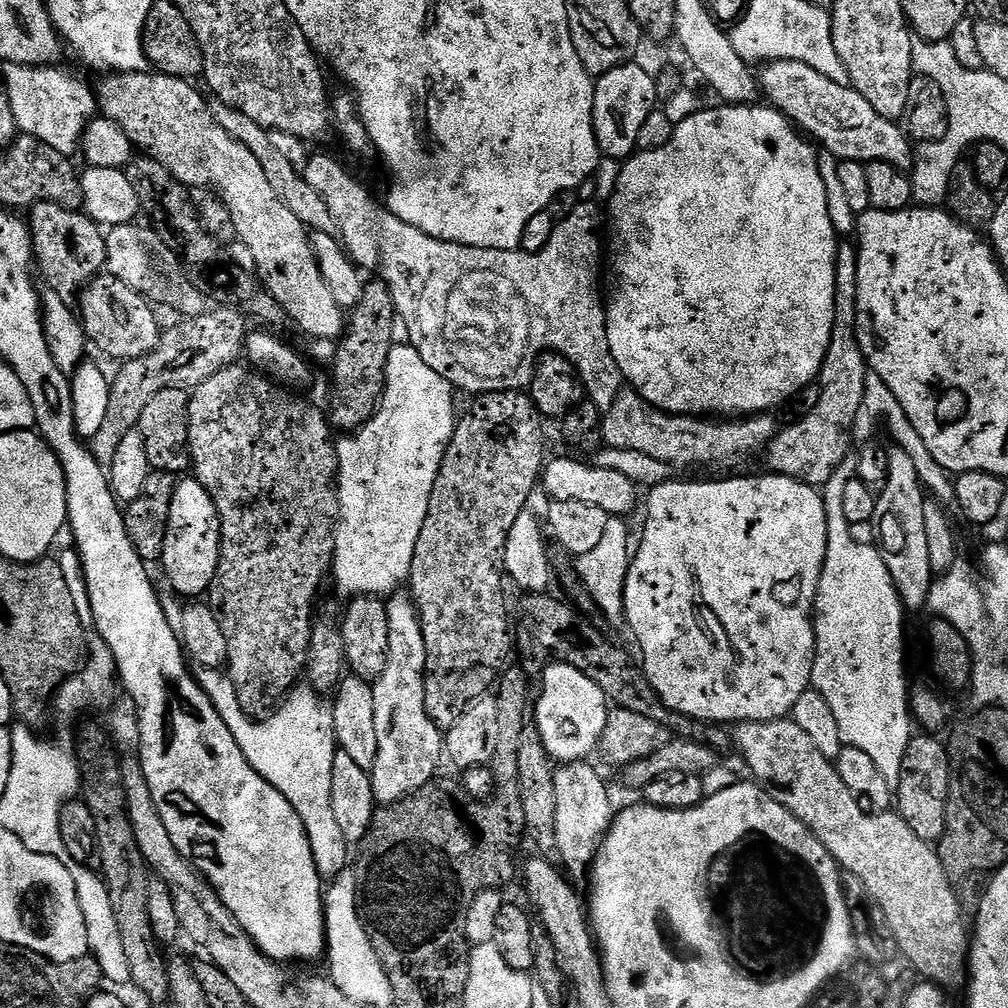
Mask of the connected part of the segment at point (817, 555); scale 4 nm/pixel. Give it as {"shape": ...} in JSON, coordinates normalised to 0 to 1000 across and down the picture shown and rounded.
{"shape":[[[730,472],[727,476],[674,476],[668,474],[642,489],[643,513],[639,516],[639,529],[635,541],[630,541],[623,562],[619,589],[621,592],[621,619],[635,634],[635,647],[639,650],[637,666],[655,689],[655,695],[670,706],[689,714],[701,714],[711,720],[729,720],[740,716],[777,714],[785,707],[788,696],[803,686],[806,662],[810,648],[808,604],[813,570],[819,558],[819,502],[817,493],[807,481],[797,480],[783,472]]]}

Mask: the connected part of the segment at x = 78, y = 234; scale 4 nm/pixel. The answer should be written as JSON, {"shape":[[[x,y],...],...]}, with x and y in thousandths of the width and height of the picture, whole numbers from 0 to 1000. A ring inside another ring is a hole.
{"shape":[[[45,198],[32,203],[26,214],[32,232],[34,262],[44,273],[44,282],[64,296],[74,295],[84,284],[104,269],[106,240],[100,223],[82,209],[63,206]]]}

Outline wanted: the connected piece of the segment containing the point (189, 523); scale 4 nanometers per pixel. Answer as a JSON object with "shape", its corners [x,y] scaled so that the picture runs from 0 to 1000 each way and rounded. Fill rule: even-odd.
{"shape":[[[183,475],[176,479],[173,494],[169,498],[169,518],[165,526],[161,563],[176,592],[198,593],[205,588],[216,565],[218,515],[206,487],[194,475]]]}

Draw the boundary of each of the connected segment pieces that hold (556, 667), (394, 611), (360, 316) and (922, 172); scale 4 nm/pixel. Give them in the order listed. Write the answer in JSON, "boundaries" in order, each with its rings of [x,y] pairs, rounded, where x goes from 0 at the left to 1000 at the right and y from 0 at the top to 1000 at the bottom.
{"boundaries":[[[[555,657],[545,658],[540,667],[540,680],[536,683],[536,695],[531,695],[532,711],[530,717],[536,725],[538,736],[545,751],[552,756],[575,756],[592,745],[597,724],[601,724],[601,712],[605,705],[603,694],[569,661]]],[[[389,589],[384,592],[383,598],[385,600],[385,616],[387,617],[387,645],[385,646],[385,656],[383,657],[383,665],[377,670],[376,675],[372,676],[369,679],[369,688],[371,688],[371,724],[375,724],[375,752],[371,756],[371,760],[368,764],[368,771],[369,771],[369,779],[371,780],[371,792],[373,793],[374,799],[380,800],[383,798],[390,798],[391,796],[395,796],[399,792],[403,792],[409,786],[415,785],[417,782],[424,782],[426,779],[430,777],[429,769],[433,766],[433,761],[437,758],[437,750],[438,754],[438,747],[441,745],[442,742],[442,734],[441,731],[438,729],[438,726],[436,726],[434,715],[428,714],[428,712],[423,708],[423,698],[421,697],[421,662],[423,661],[423,637],[419,633],[419,621],[417,620],[417,610],[413,608],[413,597],[409,594],[408,590],[401,589],[401,591],[397,591],[398,589]]],[[[371,278],[365,280],[357,293],[356,300],[348,307],[343,322],[342,331],[334,340],[331,355],[331,391],[329,403],[325,406],[326,422],[335,429],[351,429],[361,424],[377,402],[377,397],[384,385],[385,359],[389,342],[392,340],[391,323],[393,324],[390,296],[381,280]]],[[[941,41],[933,48],[932,89],[938,98],[939,133],[933,139],[912,140],[906,148],[906,162],[903,168],[905,199],[910,205],[934,205],[940,195],[942,177],[947,165],[954,161],[954,153],[961,147],[981,142],[984,135],[978,129],[978,92],[980,83],[992,83],[994,77],[980,68],[962,69],[947,57]]]]}

